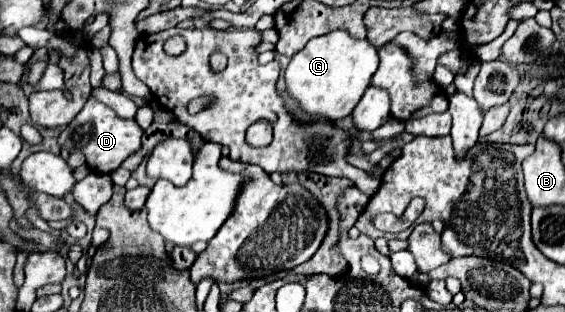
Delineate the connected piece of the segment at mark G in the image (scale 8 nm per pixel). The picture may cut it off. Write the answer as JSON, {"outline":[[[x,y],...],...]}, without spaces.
{"outline":[[[343,30],[331,32],[327,36],[309,40],[307,46],[291,58],[285,70],[287,94],[289,98],[297,100],[301,110],[305,110],[313,120],[337,122],[353,112],[377,66],[377,50],[367,40],[355,40]]]}

